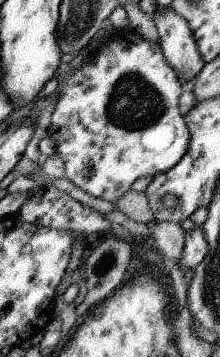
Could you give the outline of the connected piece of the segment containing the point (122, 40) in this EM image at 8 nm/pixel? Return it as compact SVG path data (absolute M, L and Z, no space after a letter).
M131 26L129 28L113 29L107 36L105 43L99 45L96 51L91 51L88 54L88 59L84 63L81 63L72 73L70 73L69 64L58 66L58 73L58 87L56 90L59 98L52 113L49 136L53 138L56 144L56 154L61 157L63 164L65 164L64 177L71 180L77 188L81 188L81 190L84 190L87 194L91 194L95 198L101 198L115 204L121 195L131 190L131 184L137 178L143 178L143 176L160 176L166 173L188 151L191 133L184 119L184 110L178 106L179 97L186 87L182 86L175 71L167 64L158 42L143 38Z

